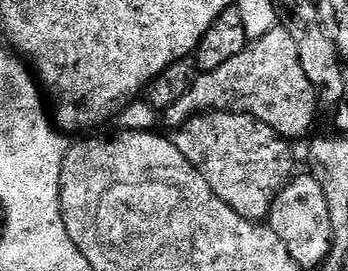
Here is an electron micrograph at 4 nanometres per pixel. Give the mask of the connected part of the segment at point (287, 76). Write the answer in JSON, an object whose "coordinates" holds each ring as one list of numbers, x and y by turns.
{"coordinates":[[279,26,270,30,270,34,262,34,262,38,251,41,230,62,218,66,218,70,200,72,196,81,174,102,174,106,163,109,162,120,169,124,172,130,180,128,192,116,200,116,203,112,245,112,256,120,266,122,277,134,296,142,299,136,304,136,316,124,316,108,318,101,314,94,314,86,310,86,310,78,302,70,302,62,298,62,298,46,286,29]]}

